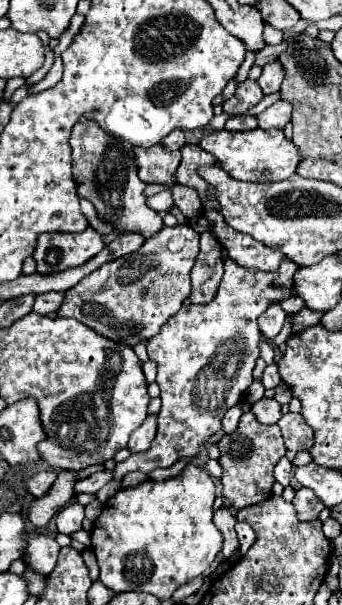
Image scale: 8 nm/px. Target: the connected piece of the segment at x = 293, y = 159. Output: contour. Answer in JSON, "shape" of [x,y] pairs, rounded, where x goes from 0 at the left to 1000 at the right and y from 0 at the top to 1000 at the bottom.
{"shape":[[[740,213],[740,217],[705,217],[705,220],[675,220],[675,217],[629,217],[611,220],[599,226],[588,226],[582,233],[588,246],[623,253],[646,273],[652,283],[664,283],[681,296],[693,299],[751,299],[751,302],[810,302],[810,299],[833,299],[851,289],[868,286],[868,273],[880,269],[880,250],[857,240],[857,233],[845,233],[822,213]]]}

